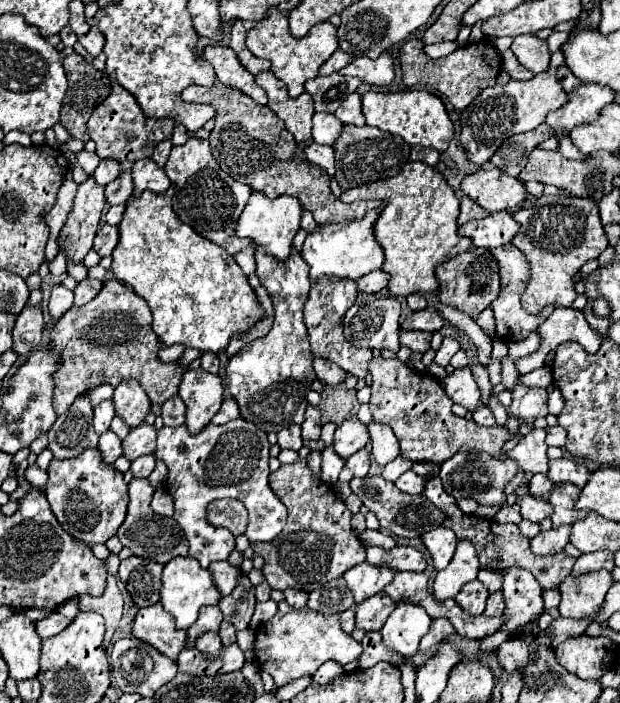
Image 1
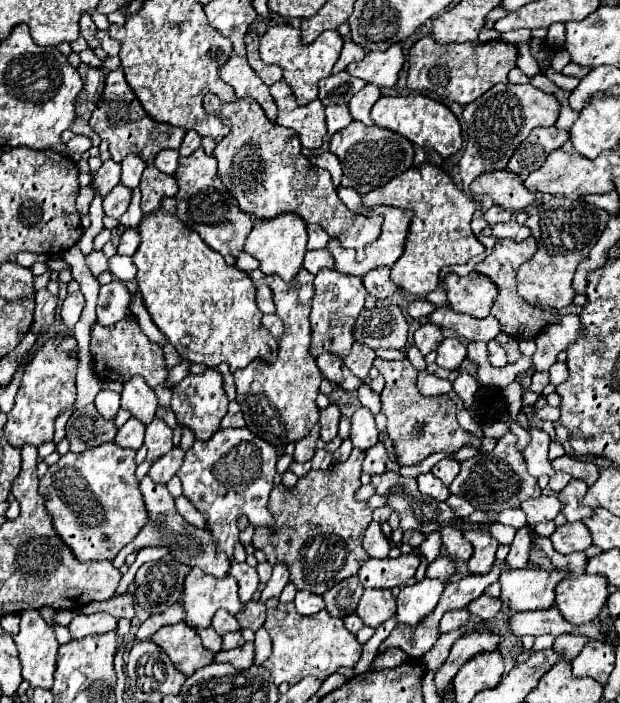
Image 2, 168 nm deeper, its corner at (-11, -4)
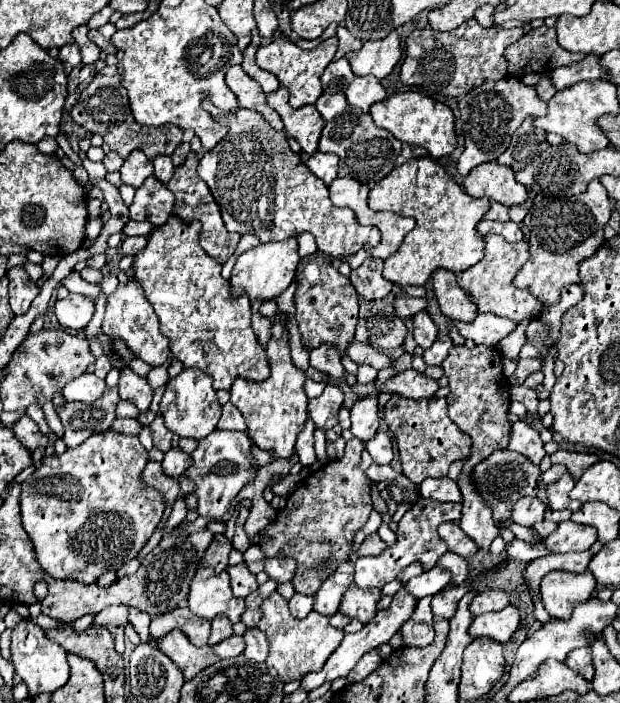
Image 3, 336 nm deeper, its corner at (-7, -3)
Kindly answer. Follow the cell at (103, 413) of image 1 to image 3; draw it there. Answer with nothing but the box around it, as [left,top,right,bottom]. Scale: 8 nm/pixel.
[63,373,105,403]

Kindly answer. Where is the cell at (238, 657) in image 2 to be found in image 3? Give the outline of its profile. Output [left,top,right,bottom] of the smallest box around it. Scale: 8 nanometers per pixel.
[243,627,269,663]

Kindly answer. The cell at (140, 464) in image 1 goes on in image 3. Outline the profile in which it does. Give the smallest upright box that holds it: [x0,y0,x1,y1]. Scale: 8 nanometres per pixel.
[163,447,191,479]

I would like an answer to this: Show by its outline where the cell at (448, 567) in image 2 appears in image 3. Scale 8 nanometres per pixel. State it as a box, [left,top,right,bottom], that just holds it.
[437,553,469,585]

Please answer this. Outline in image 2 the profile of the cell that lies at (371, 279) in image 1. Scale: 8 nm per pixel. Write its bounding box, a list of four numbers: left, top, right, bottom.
[363,266,397,298]

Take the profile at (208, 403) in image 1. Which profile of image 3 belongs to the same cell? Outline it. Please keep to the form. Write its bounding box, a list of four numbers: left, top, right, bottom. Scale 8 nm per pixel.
[159,369,221,441]

